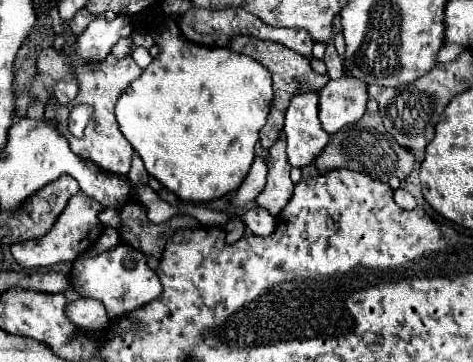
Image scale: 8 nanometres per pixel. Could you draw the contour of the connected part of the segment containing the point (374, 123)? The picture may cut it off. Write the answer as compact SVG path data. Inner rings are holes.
M369 99L367 103L367 113L353 125L347 125L343 127L339 133L331 135L329 137L329 145L323 149L323 153L317 157L315 161L317 169L321 175L325 175L327 171L333 171L333 169L339 169L339 167L347 167L347 169L353 169L353 171L359 171L359 173L365 173L369 175L371 179L377 179L381 183L387 183L389 177L399 177L399 179L405 179L411 171L413 171L413 165L415 165L415 157L409 149L401 147L393 137L391 133L385 131L383 123L381 123L381 117L379 117L379 107L377 107L377 101L375 99Z

